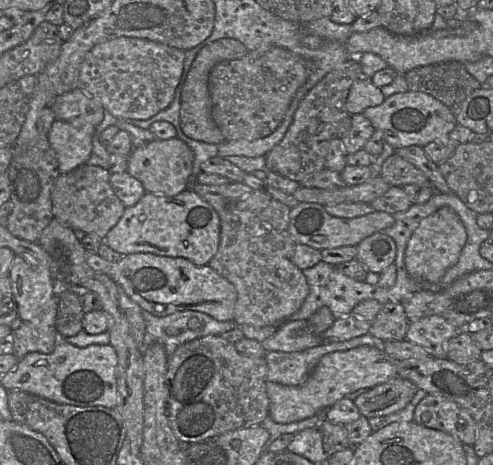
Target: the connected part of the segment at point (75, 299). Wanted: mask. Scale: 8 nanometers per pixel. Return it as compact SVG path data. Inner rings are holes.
M55 281L55 295L58 296L58 313L55 327L64 338L75 336L83 329L85 314L80 300L82 288Z

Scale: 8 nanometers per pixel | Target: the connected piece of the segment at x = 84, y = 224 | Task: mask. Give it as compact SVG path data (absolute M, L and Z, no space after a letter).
M87 163L60 174L52 188L51 200L54 218L73 230L96 234L103 241L126 208L111 187L109 170Z

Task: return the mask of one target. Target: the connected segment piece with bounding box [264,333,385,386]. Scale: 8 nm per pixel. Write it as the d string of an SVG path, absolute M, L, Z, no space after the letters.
M369 333L347 341L321 343L299 352L268 351L264 355L267 364L266 379L267 382L298 386L308 378L322 356L364 345L384 349L384 343Z

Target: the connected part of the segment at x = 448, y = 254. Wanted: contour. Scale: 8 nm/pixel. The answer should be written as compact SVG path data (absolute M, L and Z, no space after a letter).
M447 206L423 218L410 237L404 254L408 274L416 279L437 283L457 263L467 241L467 233L458 215Z

